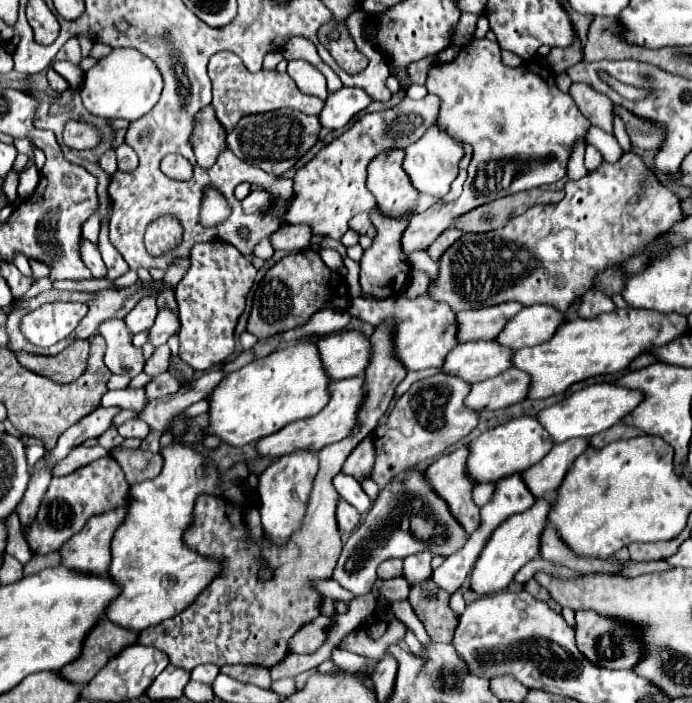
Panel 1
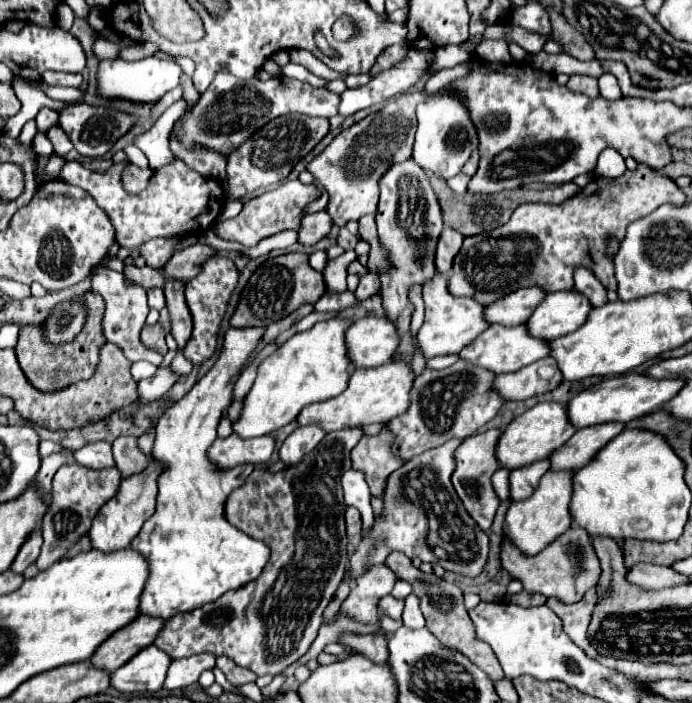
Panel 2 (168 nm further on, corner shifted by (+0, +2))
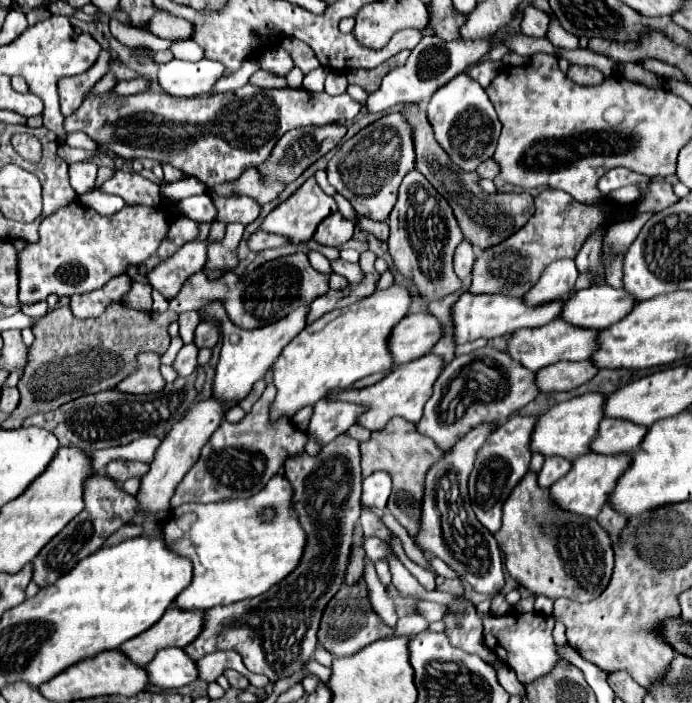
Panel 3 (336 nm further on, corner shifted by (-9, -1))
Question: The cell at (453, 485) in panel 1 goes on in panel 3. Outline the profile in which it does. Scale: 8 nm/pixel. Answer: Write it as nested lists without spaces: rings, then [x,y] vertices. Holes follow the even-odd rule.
[[[511,416],[505,424],[497,426],[495,432],[489,434],[489,440],[477,452],[475,468],[469,476],[469,496],[479,522],[489,532],[497,532],[501,528],[501,508],[505,504],[505,498],[509,498],[513,488],[529,470],[531,460],[529,440],[533,428],[535,428],[533,416]]]

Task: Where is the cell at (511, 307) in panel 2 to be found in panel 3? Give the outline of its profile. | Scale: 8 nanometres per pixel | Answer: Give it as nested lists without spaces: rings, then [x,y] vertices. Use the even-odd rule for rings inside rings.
[[[557,260],[549,264],[549,268],[545,268],[545,274],[529,290],[529,294],[523,296],[523,300],[529,306],[541,306],[551,304],[553,300],[561,300],[573,288],[577,276],[579,272],[573,260]]]

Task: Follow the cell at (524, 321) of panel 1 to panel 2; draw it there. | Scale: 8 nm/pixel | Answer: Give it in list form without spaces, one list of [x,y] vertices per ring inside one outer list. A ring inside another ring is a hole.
[[[576,289],[554,291],[548,293],[546,299],[536,307],[536,313],[532,313],[526,325],[528,331],[534,333],[534,337],[552,341],[582,327],[590,311],[592,305],[588,297],[584,297]]]

